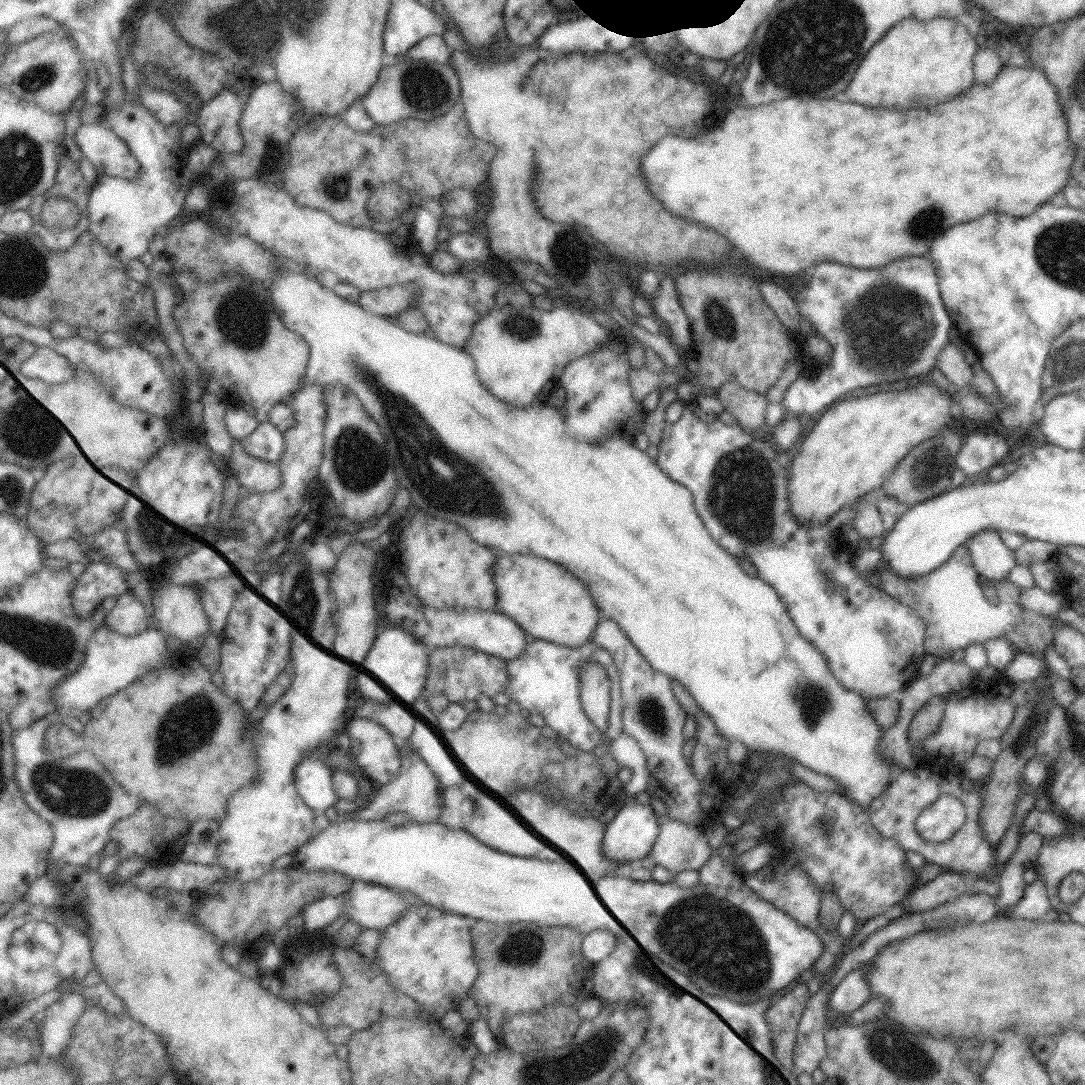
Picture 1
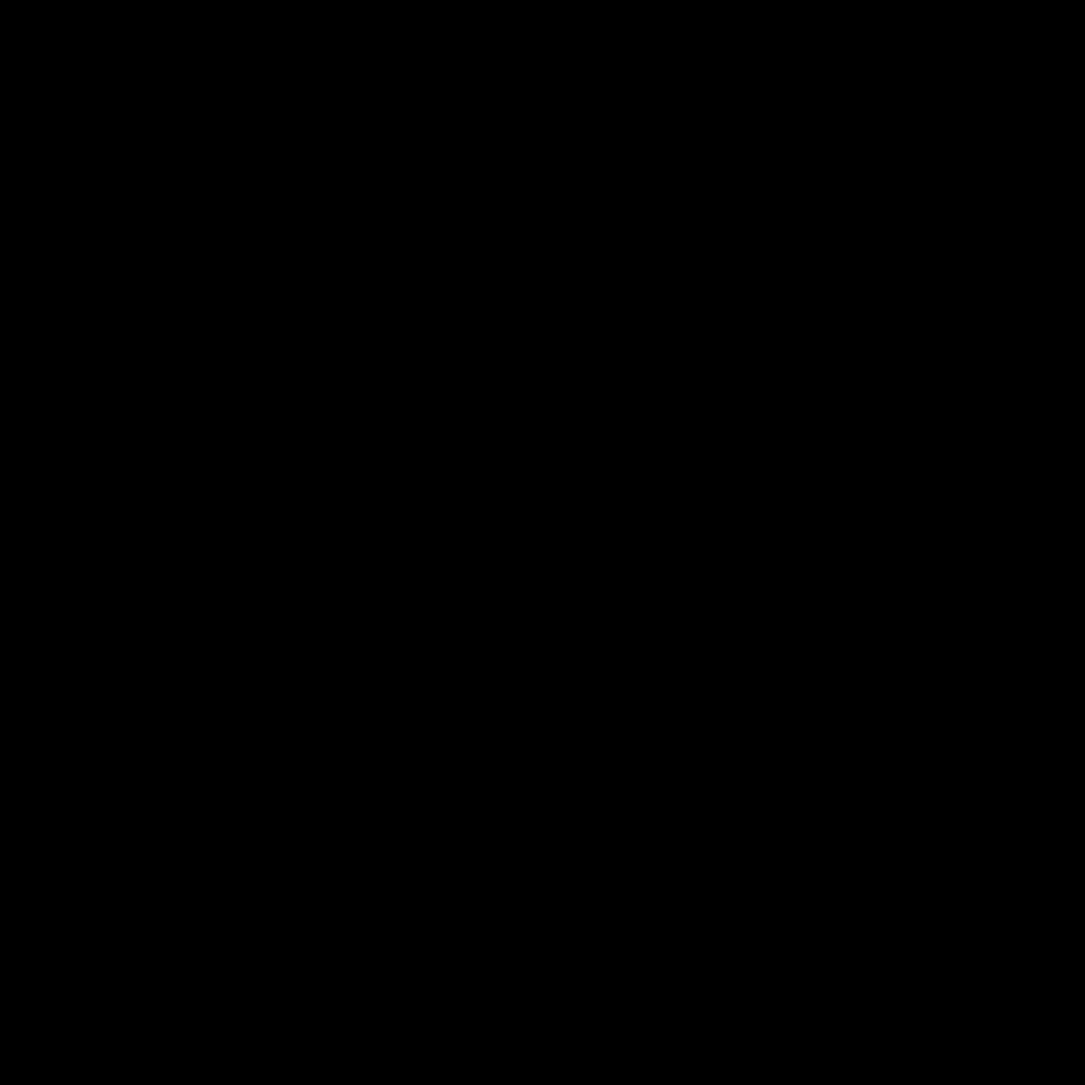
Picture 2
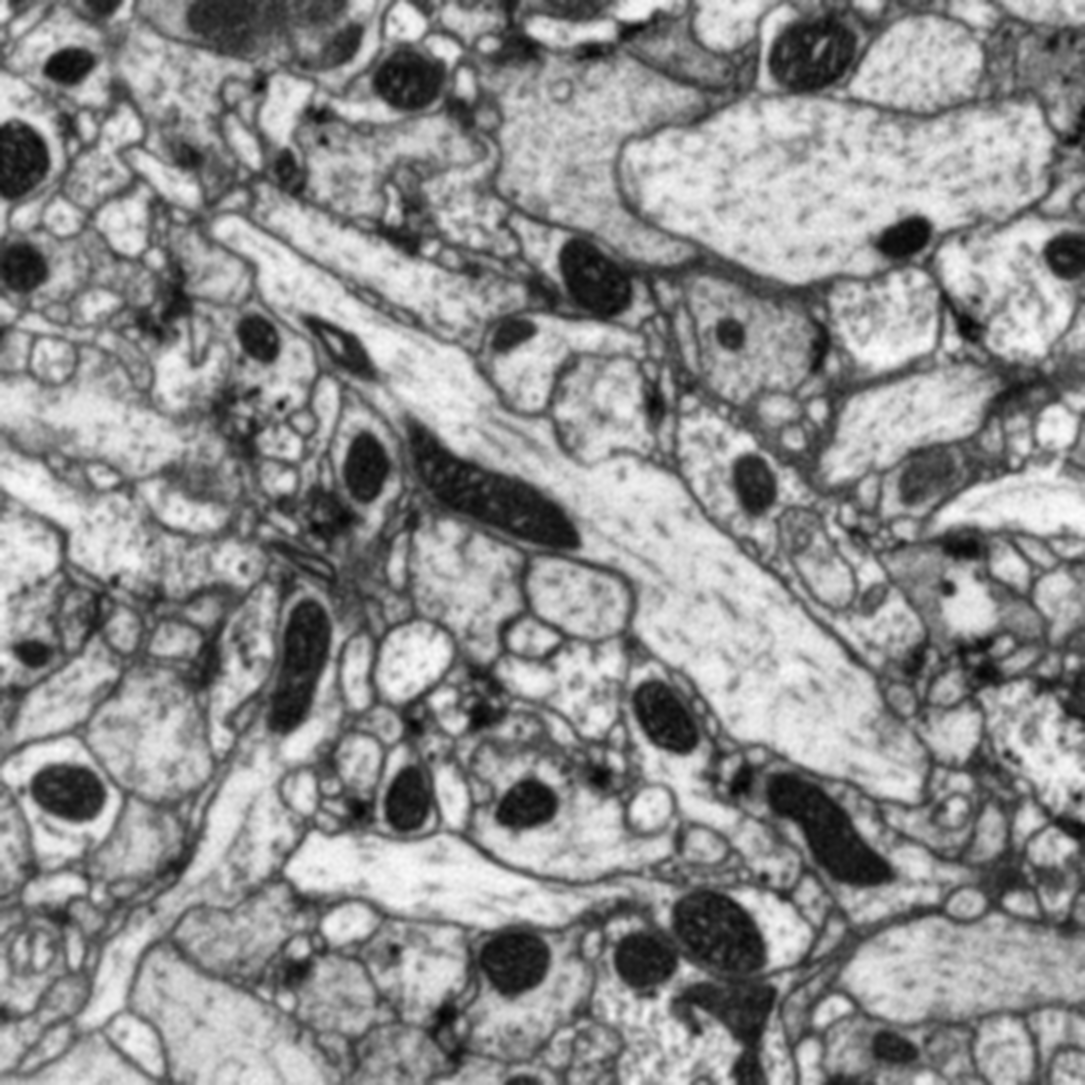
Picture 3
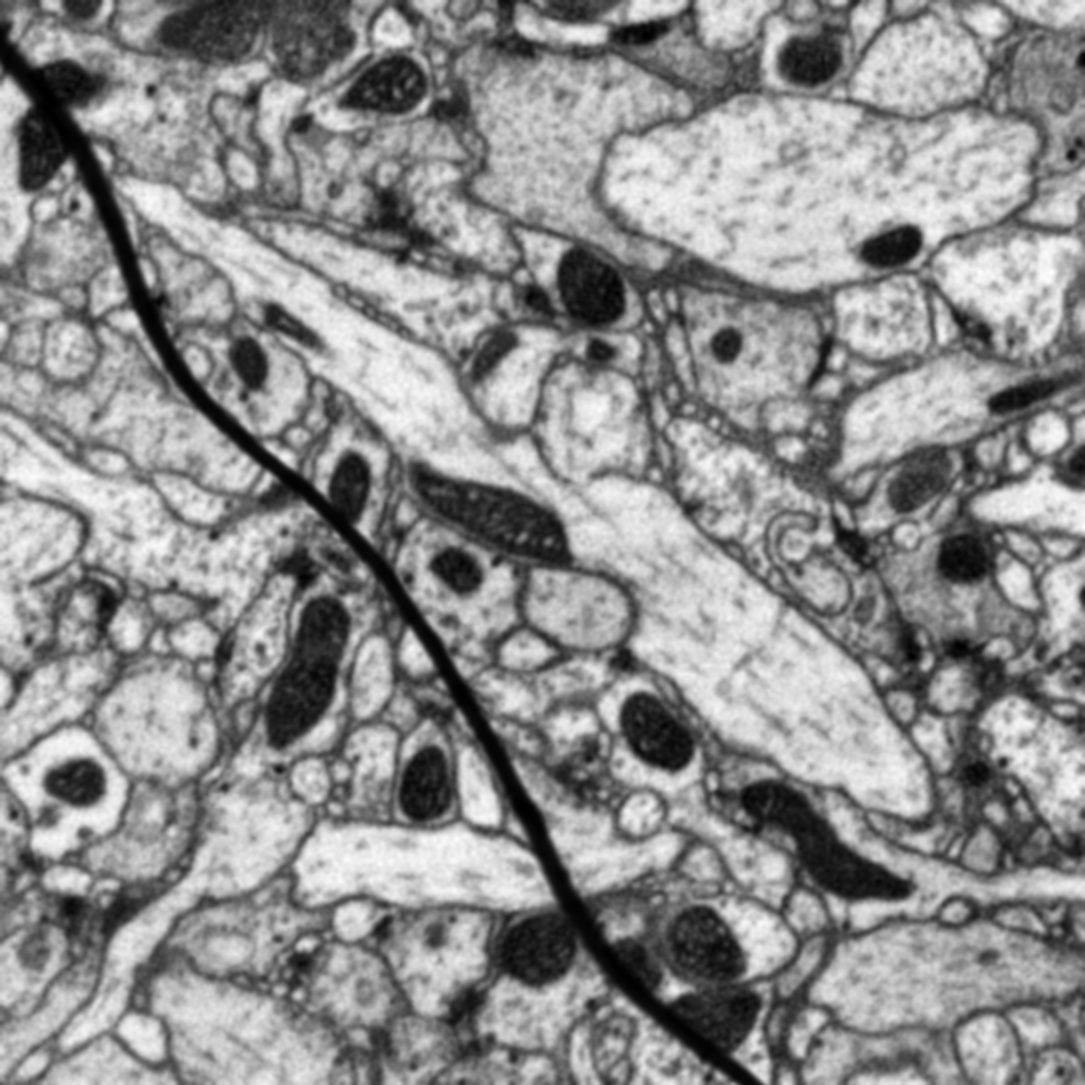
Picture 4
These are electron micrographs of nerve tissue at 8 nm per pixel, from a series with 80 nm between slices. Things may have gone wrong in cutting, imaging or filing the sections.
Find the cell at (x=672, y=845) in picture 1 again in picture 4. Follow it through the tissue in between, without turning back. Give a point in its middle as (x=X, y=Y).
(x=701, y=864)

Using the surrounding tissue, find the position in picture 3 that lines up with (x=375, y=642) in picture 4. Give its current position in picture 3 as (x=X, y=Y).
(x=358, y=654)

